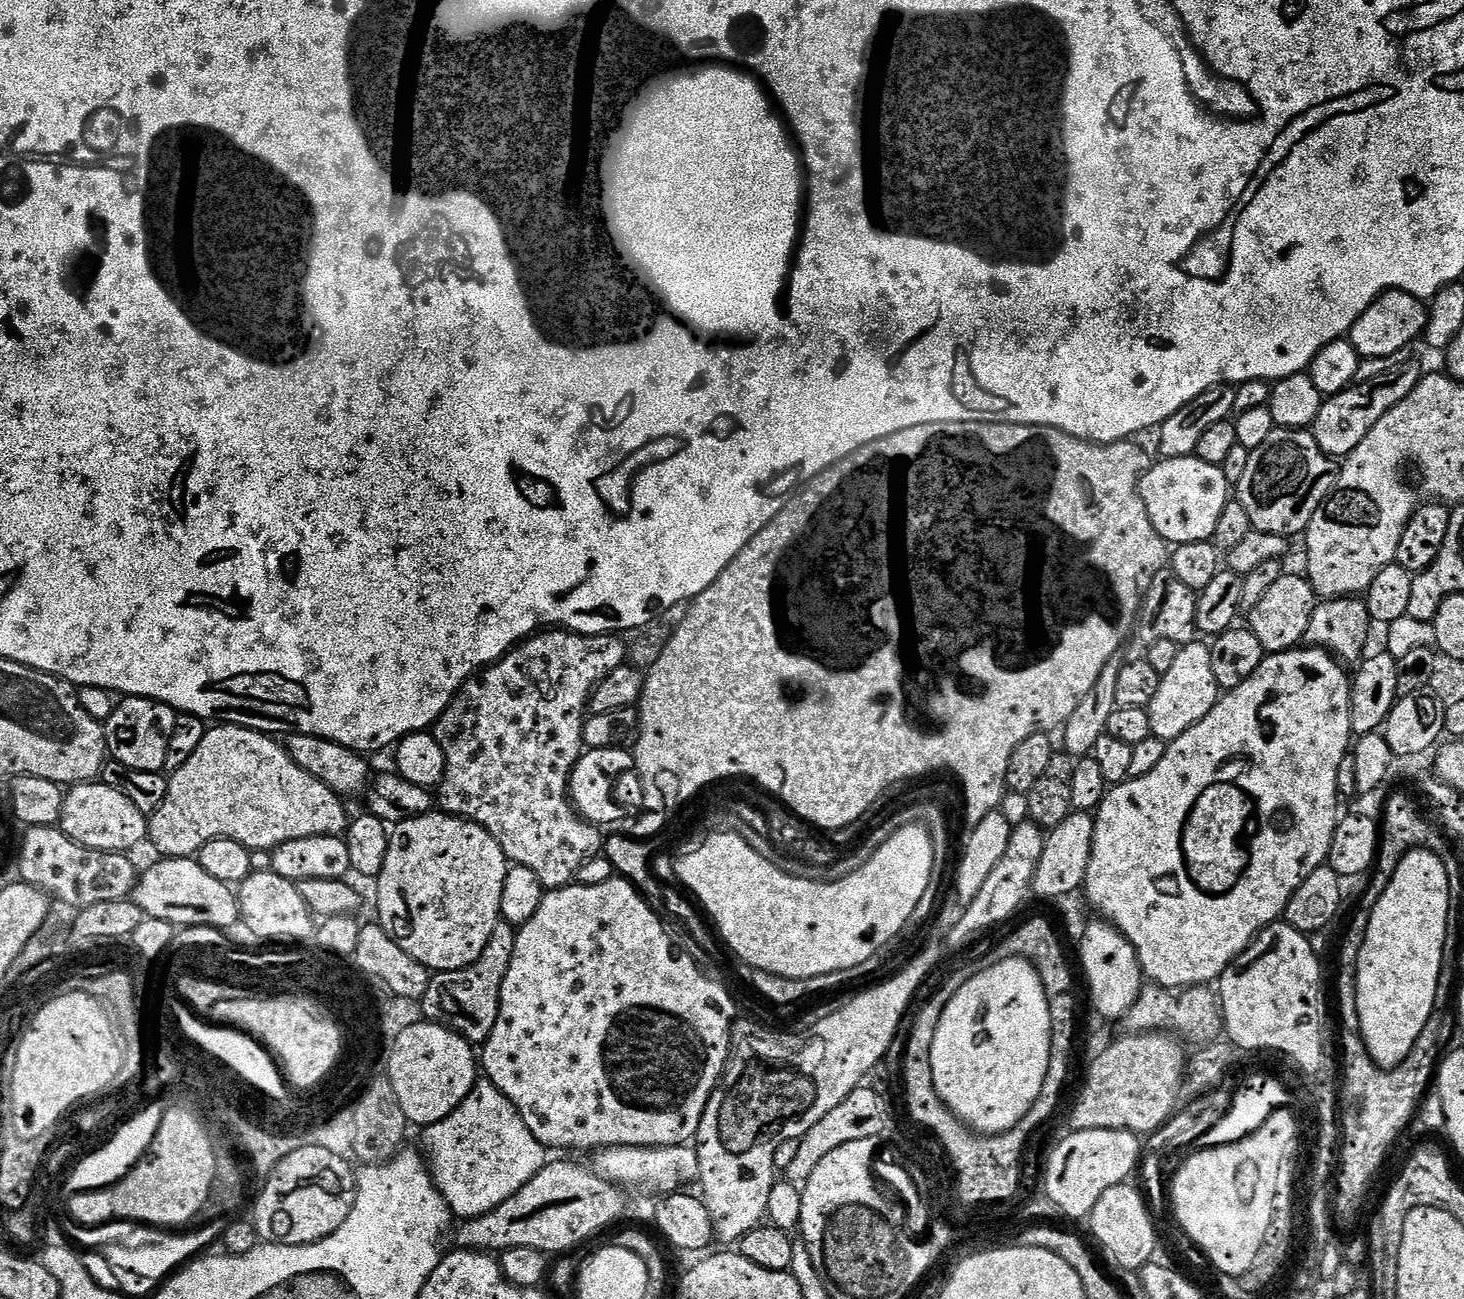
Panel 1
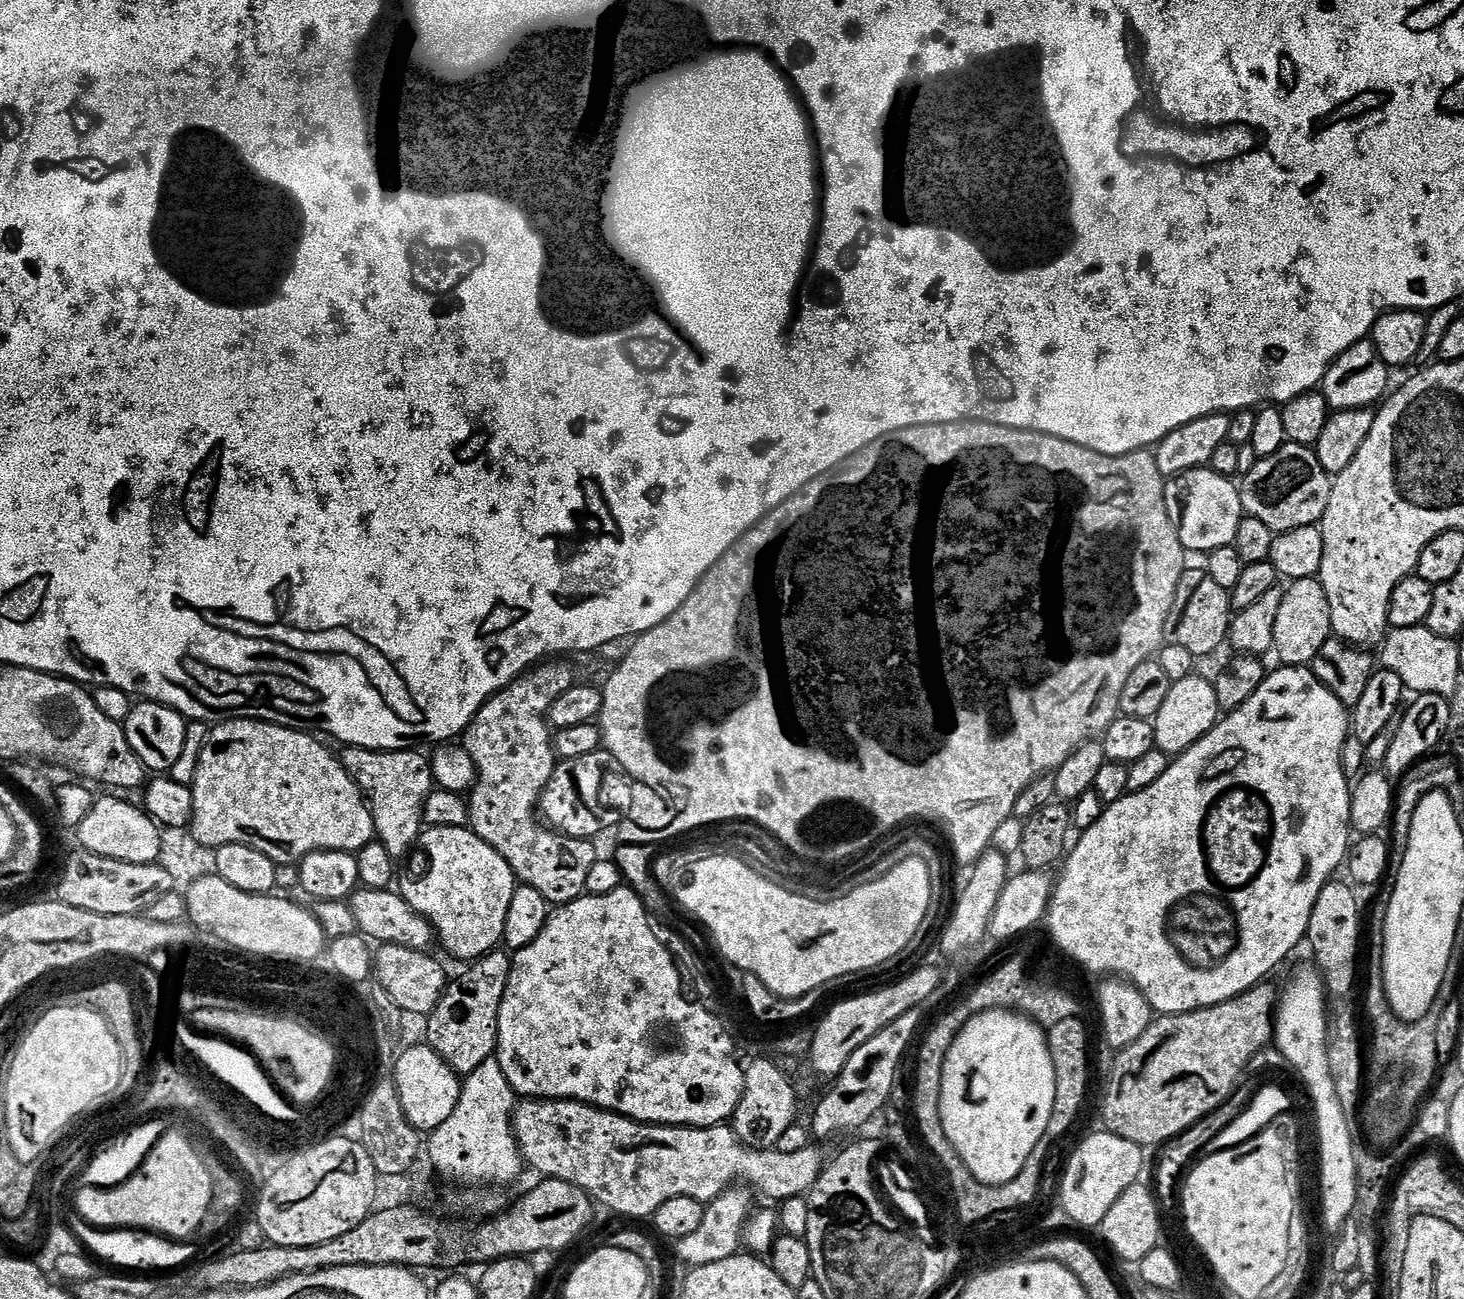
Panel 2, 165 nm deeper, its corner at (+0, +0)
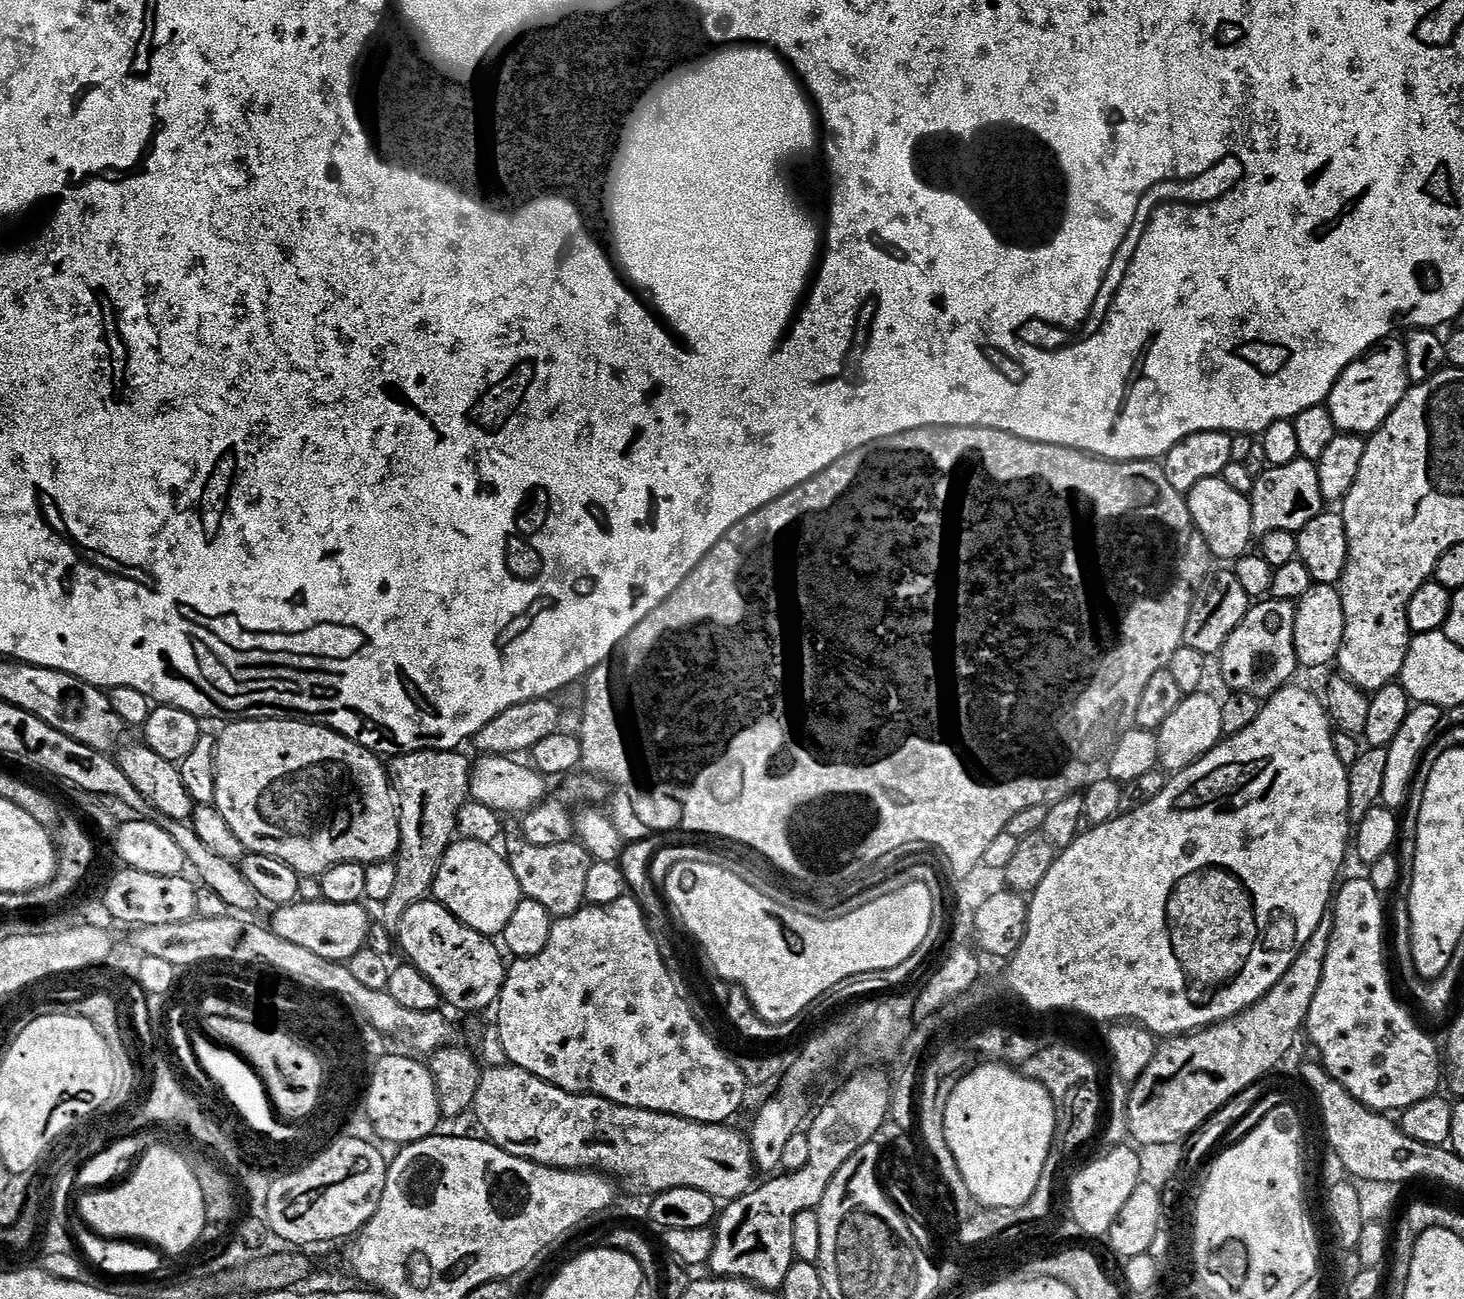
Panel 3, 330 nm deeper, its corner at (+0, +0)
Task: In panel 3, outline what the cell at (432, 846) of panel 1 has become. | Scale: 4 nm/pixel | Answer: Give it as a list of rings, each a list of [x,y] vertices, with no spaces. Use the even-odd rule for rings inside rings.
[[[457,839],[446,850],[432,883],[431,899],[437,900],[458,922],[478,930],[478,934],[489,938],[499,937],[506,930],[506,922],[518,910],[522,898],[518,878],[510,870],[507,859],[496,853],[491,844]]]

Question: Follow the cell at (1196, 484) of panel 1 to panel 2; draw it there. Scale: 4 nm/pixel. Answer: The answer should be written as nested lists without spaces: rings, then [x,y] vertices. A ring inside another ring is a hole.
[[[1208,466],[1173,476],[1167,481],[1168,515],[1178,521],[1176,534],[1185,553],[1209,554],[1219,548],[1233,545],[1238,524],[1245,511],[1240,501],[1239,487],[1232,483],[1229,477],[1212,471]]]

